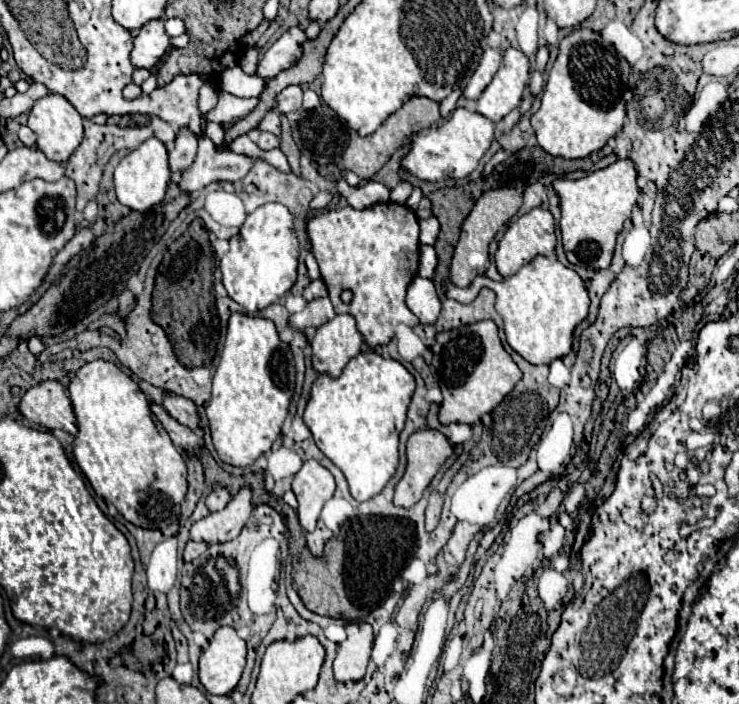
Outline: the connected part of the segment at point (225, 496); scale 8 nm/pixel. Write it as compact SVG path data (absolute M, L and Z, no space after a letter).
M216 487L216 489L212 489L212 491L208 493L206 505L208 505L210 511L220 511L220 509L224 509L224 507L228 505L230 499L232 499L232 497L230 497L230 493L228 493L224 487Z

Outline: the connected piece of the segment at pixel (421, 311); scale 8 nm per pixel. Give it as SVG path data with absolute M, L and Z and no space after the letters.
M416 277L410 283L408 295L406 295L406 305L424 325L436 323L436 319L440 317L440 309L442 309L442 301L436 295L434 283L430 279L422 279L422 277Z

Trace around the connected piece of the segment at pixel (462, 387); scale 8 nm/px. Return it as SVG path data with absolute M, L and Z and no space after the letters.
M478 321L472 325L464 325L452 331L444 331L436 337L436 345L432 347L434 359L432 369L438 377L438 385L442 389L442 405L440 405L440 423L478 423L484 413L490 413L496 405L502 403L502 399L514 389L514 385L522 379L520 367L514 363L510 353L502 347L498 337L498 327L492 321Z

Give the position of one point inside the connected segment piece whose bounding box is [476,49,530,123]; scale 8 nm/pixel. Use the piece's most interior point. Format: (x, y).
(505, 92)

